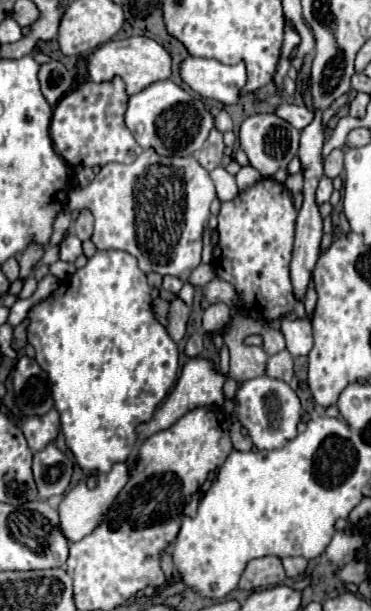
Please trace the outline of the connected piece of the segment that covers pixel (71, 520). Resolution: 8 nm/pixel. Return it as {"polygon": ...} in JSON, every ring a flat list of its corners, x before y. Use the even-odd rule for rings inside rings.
{"polygon":[[116,463,108,473,98,475,98,485,94,489,86,487,86,481,82,479,60,503,60,527,62,533,70,539,70,541,80,541,84,535,88,535,90,531,94,531,94,527,98,527,98,523,102,521,104,513,110,509,110,505,114,503,118,491,126,485,128,481,128,465,126,463]]}

